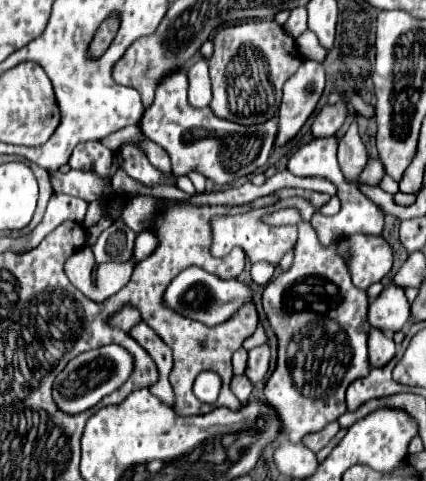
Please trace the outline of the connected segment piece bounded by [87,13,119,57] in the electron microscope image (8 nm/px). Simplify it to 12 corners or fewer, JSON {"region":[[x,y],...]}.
{"region":[[119,15],[105,19],[91,43],[89,55],[101,57],[119,29]]}

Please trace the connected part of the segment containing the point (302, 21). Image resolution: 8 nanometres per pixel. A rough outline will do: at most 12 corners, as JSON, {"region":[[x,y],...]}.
{"region":[[295,7],[283,29],[299,37],[307,29],[307,9]]}

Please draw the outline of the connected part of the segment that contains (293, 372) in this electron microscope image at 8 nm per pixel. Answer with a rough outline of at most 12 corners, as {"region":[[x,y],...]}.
{"region":[[299,225],[261,297],[277,337],[265,397],[299,443],[371,371],[369,299]]}

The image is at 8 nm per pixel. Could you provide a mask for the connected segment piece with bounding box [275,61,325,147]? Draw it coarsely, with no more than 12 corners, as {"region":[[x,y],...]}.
{"region":[[305,61],[283,85],[275,147],[301,131],[323,89],[323,63]]}

